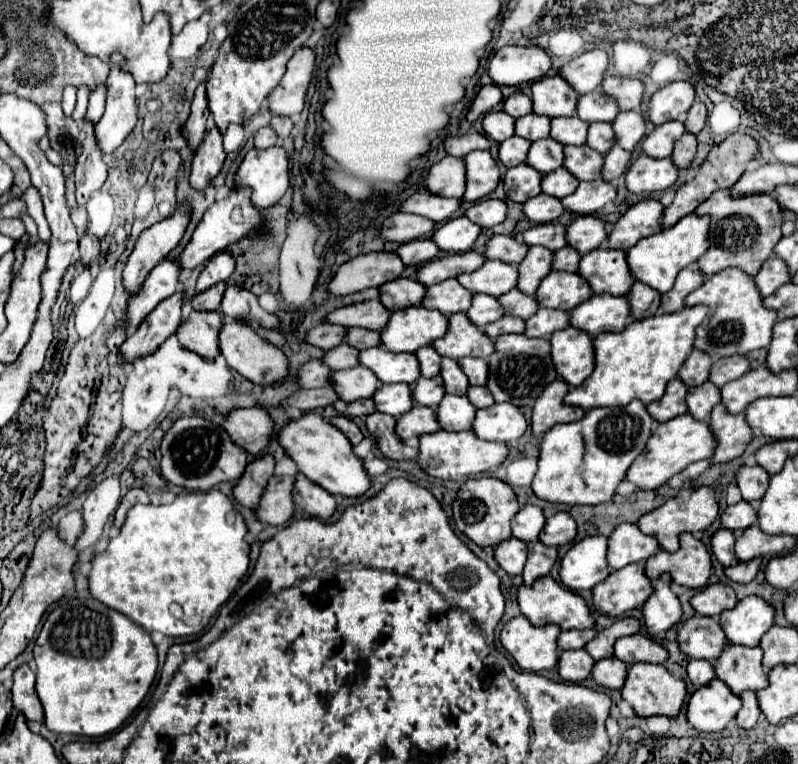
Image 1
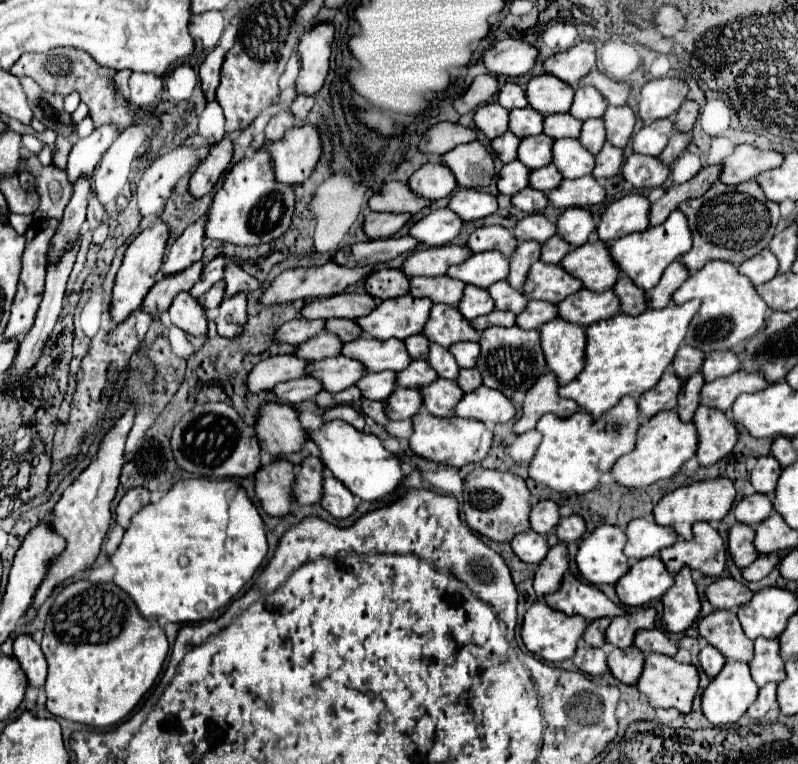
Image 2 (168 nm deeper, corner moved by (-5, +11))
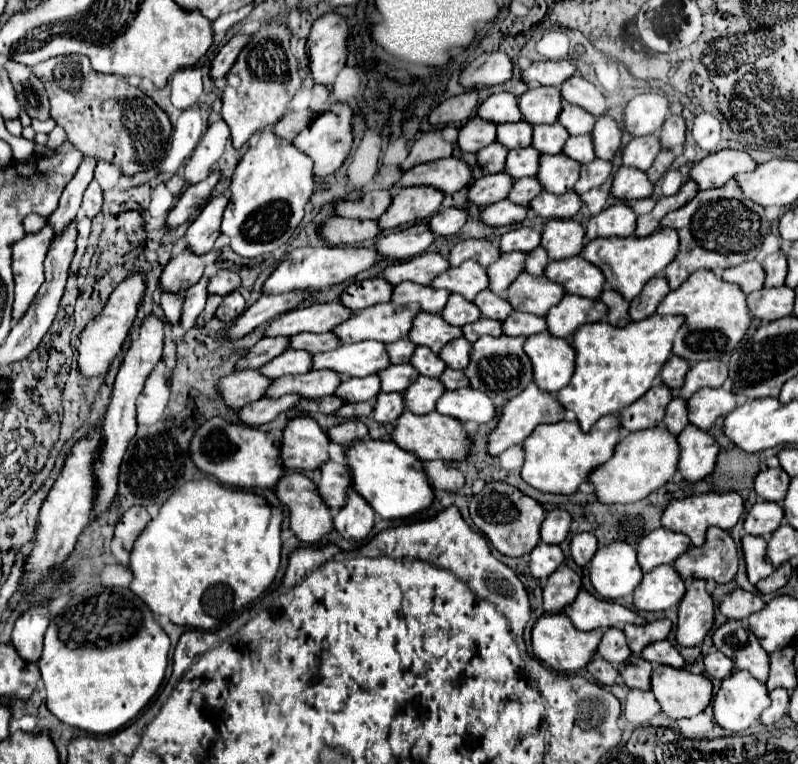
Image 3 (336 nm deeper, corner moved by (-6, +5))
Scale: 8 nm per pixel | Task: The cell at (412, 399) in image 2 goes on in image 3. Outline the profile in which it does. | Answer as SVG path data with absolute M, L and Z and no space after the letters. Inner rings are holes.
M380 392L374 404L372 418L380 424L394 424L396 418L402 414L402 410L404 410L404 398L400 392L392 392L392 394Z

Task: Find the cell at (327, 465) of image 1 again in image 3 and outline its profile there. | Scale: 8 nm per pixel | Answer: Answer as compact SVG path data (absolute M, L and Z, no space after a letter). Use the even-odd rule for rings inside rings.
M356 440L348 450L346 464L354 476L354 490L386 520L406 520L428 510L434 502L434 490L428 484L424 462L402 450L392 440Z

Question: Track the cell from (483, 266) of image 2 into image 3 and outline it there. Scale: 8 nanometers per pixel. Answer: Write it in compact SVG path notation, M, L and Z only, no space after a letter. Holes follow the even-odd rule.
M470 260L470 262L464 262L462 266L448 268L440 276L436 276L430 286L444 288L444 290L462 294L464 298L472 300L478 292L488 288L488 274L486 274L486 268Z

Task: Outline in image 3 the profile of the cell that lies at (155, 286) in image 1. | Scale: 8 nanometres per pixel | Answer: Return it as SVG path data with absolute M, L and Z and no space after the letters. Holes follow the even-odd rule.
M218 194L208 200L208 204L200 210L200 214L186 232L186 248L196 254L206 254L214 248L214 240L220 236L220 222L228 200L230 198L224 194Z

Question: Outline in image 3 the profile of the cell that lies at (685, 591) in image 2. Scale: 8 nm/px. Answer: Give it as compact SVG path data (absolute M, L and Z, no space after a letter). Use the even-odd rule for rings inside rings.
M690 580L688 590L680 602L678 610L678 630L676 630L676 640L682 646L700 646L706 634L714 626L714 600L706 592L706 582L704 580Z

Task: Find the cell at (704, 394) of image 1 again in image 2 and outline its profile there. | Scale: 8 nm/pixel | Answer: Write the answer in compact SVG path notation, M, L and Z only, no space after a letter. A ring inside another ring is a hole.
M697 372L695 376L691 376L685 382L685 388L681 388L679 406L677 406L677 412L679 412L681 420L685 420L685 422L693 420L693 414L699 408L699 394L701 394L703 384L705 384L705 378L701 376L701 372Z

